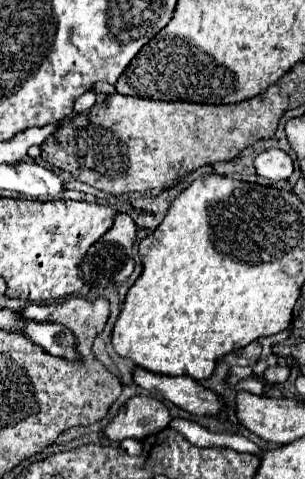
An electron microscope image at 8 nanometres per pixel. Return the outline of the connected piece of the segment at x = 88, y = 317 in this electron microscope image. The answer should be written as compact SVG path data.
M68 298L50 304L30 304L20 312L24 320L59 323L70 329L77 338L78 352L92 352L96 334L102 332L110 314L110 302L98 298Z

